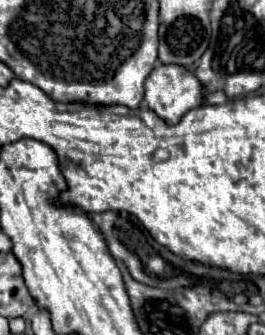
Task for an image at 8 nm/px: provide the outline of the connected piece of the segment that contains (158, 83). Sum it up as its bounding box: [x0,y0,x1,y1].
[144,63,204,125]

